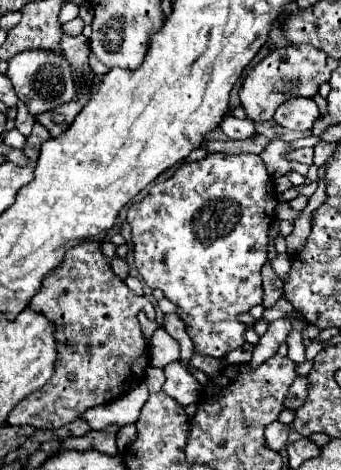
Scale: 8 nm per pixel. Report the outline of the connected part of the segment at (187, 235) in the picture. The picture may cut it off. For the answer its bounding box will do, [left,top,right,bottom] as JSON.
[127,154,277,358]

